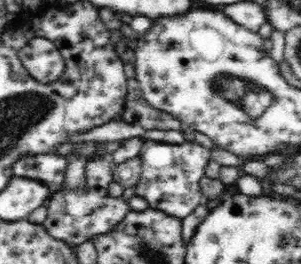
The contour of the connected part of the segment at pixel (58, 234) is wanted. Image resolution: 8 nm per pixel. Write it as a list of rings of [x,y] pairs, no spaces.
[[[110,153],[88,158],[83,163],[81,184],[77,186],[66,184],[50,191],[50,195],[44,201],[47,216],[42,225],[51,237],[78,244],[96,235],[108,233],[124,219],[131,211],[130,201],[123,194],[118,197],[118,195],[110,195],[108,191],[108,185],[113,181],[114,166],[113,155]]]

